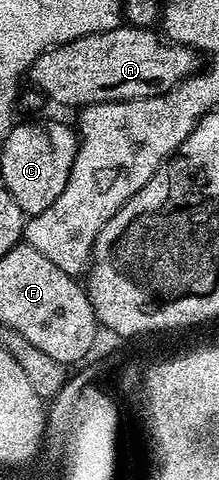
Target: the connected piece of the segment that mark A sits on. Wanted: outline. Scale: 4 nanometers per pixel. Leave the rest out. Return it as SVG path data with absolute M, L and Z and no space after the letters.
M121 24L112 30L87 34L42 52L34 60L31 85L49 103L83 108L93 102L129 102L170 92L197 71L197 53L189 46L166 41L155 29Z

